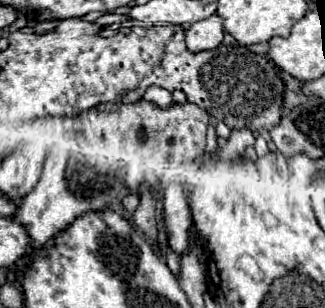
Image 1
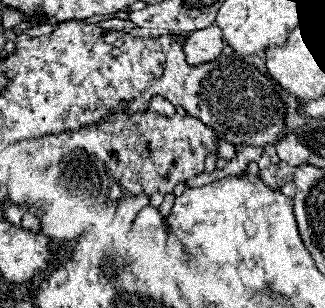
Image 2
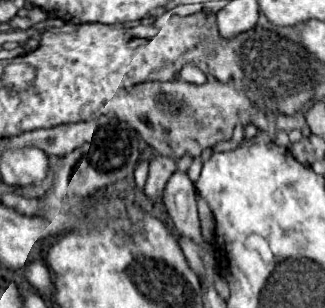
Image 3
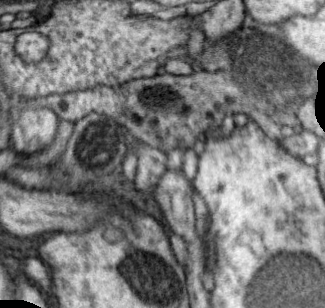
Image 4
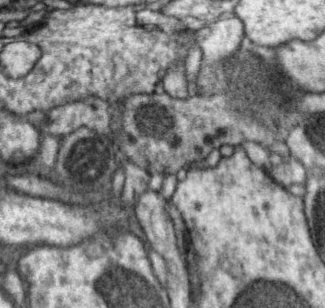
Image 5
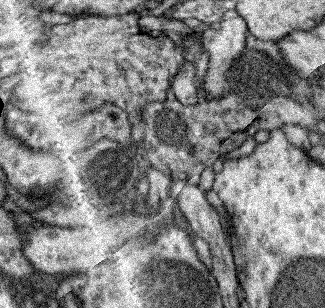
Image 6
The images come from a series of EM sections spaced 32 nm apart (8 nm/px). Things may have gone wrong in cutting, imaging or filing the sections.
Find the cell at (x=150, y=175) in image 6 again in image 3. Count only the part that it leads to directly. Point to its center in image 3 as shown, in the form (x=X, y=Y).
(x=161, y=168)

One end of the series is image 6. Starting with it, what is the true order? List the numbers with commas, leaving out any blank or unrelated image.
6, 5, 4, 3, 2, 1

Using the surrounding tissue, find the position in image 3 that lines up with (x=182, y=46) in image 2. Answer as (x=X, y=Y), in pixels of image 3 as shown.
(x=216, y=17)

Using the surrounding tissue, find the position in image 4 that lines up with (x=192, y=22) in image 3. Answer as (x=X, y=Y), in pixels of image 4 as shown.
(x=176, y=25)

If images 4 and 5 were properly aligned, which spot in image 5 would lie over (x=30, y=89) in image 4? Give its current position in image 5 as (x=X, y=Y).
(x=11, y=104)

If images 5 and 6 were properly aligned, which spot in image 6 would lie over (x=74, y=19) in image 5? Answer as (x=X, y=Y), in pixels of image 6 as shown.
(x=76, y=33)

